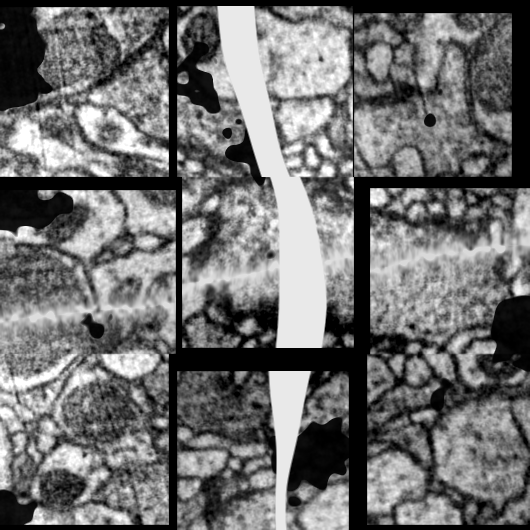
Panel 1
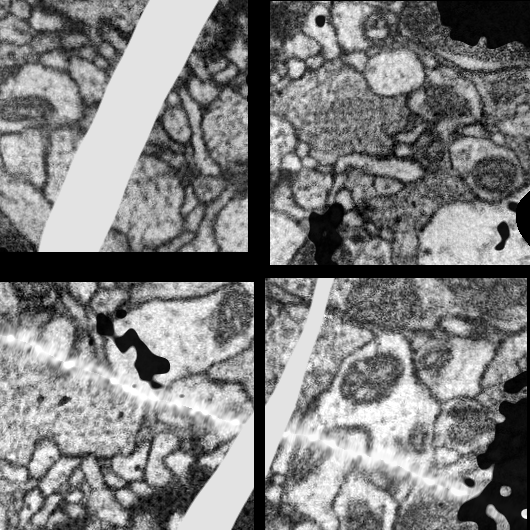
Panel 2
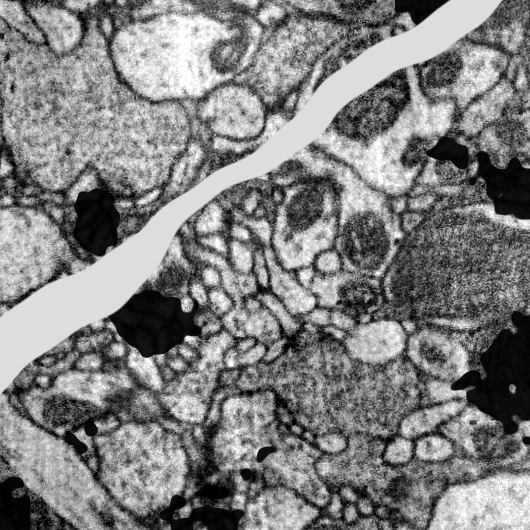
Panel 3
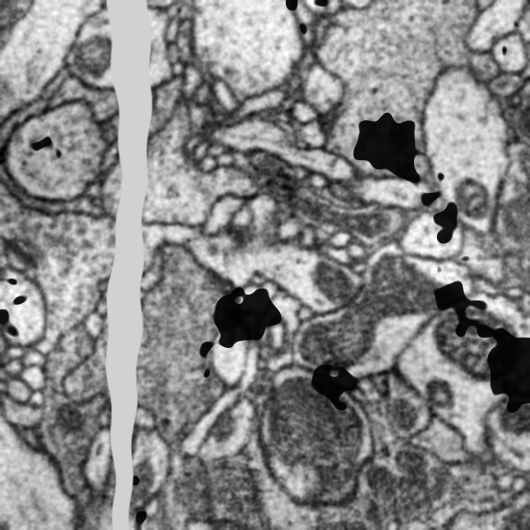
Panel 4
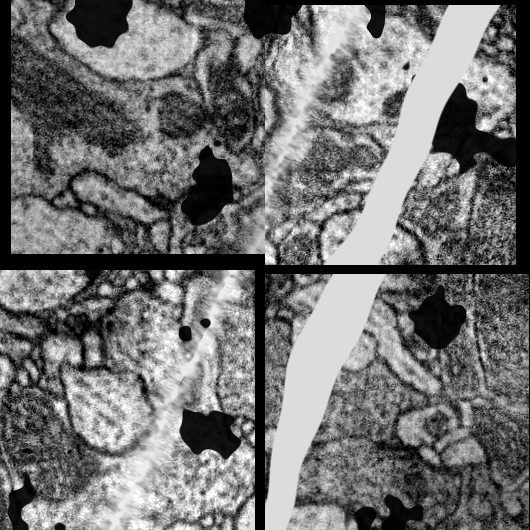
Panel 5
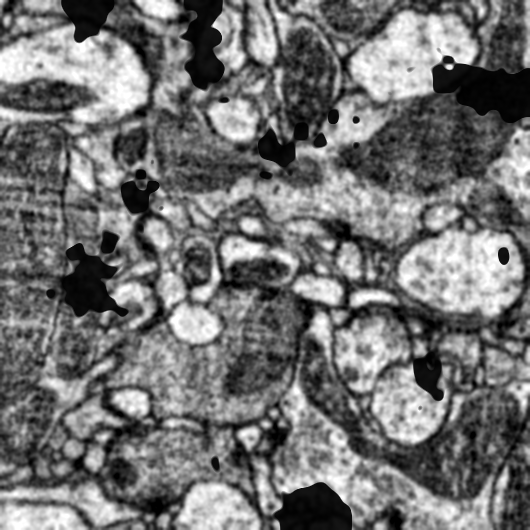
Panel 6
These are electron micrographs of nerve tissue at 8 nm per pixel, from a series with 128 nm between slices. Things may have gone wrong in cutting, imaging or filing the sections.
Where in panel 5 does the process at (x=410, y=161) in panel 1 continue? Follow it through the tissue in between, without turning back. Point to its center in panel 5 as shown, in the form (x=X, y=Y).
(x=93, y=187)

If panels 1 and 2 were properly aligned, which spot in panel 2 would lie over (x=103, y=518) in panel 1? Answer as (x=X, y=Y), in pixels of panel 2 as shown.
(x=467, y=222)

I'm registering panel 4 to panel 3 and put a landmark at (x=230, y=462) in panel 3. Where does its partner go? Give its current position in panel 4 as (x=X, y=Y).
(x=60, y=245)

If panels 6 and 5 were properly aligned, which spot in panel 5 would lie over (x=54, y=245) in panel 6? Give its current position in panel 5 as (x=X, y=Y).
(x=467, y=260)

